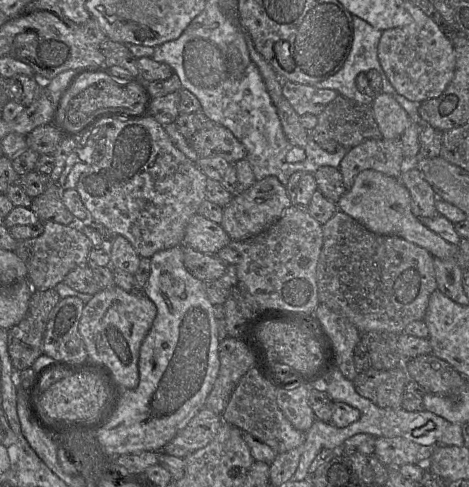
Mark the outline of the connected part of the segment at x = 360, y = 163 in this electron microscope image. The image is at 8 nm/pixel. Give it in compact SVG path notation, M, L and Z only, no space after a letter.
M400 138L368 139L347 151L340 163L339 170L343 177L344 186L349 191L354 184L356 176L363 170L372 169L398 179L406 164Z

